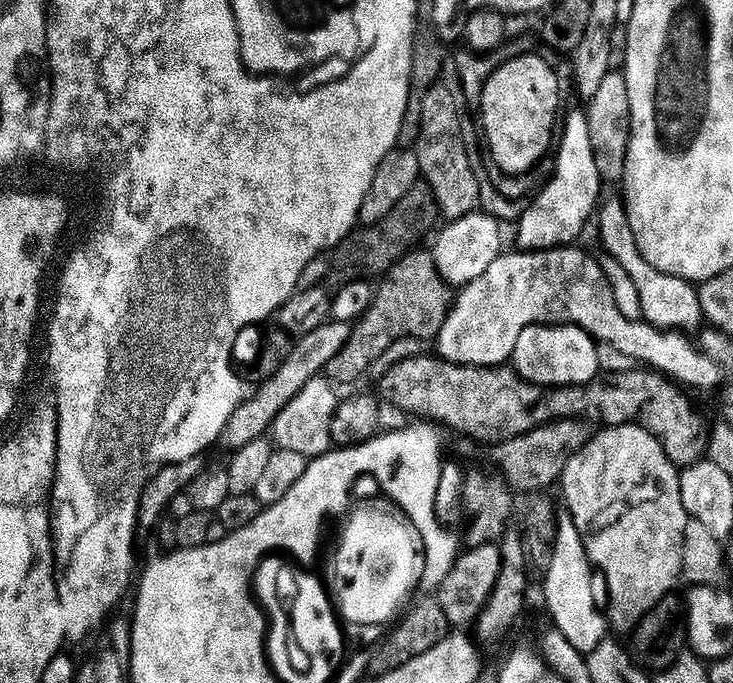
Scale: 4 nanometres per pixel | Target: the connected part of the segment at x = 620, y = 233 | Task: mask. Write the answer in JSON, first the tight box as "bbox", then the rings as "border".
{"bbox":[598,195,705,330],"border":[[[619,195],[605,199],[598,208],[600,216],[600,240],[604,243],[603,251],[613,256],[630,274],[634,286],[638,286],[638,298],[642,298],[642,317],[647,323],[661,330],[688,330],[705,323],[704,311],[700,305],[700,293],[687,280],[679,280],[670,274],[662,274],[640,256],[634,234],[630,230],[628,214],[624,211],[624,201]]]}

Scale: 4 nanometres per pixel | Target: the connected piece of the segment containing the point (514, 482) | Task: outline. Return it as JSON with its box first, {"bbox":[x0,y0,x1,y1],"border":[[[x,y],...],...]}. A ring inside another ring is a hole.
{"bbox":[491,419,593,493],"border":[[[583,419],[554,420],[530,429],[521,437],[495,445],[491,449],[492,460],[500,467],[499,475],[513,493],[544,492],[551,484],[555,485],[559,481],[566,462],[570,462],[574,453],[586,447],[592,441],[593,435],[593,425]]]}

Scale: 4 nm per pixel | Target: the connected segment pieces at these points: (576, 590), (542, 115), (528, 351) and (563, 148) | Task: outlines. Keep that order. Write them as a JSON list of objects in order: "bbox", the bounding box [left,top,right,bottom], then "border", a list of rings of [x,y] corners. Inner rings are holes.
[{"bbox":[544,512,607,654],"border":[[[567,512],[557,517],[555,549],[551,564],[544,573],[544,600],[553,620],[553,627],[563,634],[573,648],[583,654],[593,651],[607,639],[607,617],[596,610],[594,594],[594,565],[588,556],[587,545],[581,529]]]},{"bbox":[478,54,560,176],"border":[[[533,54],[514,58],[513,61],[506,62],[506,64],[501,66],[501,68],[498,69],[498,71],[495,72],[485,84],[484,97],[481,100],[478,117],[480,117],[481,122],[484,123],[484,136],[488,139],[489,150],[492,151],[491,163],[495,165],[495,167],[499,168],[501,172],[507,173],[509,176],[522,176],[531,173],[533,171],[531,168],[534,167],[548,151],[550,151],[550,153],[553,151],[554,138],[552,142],[552,135],[557,135],[558,124],[556,128],[556,115],[560,112],[560,80],[556,77],[555,71],[557,71],[557,69],[553,67],[553,65],[546,63],[540,54]]]},{"bbox":[511,324,600,388],"border":[[[532,324],[518,336],[511,363],[523,380],[540,388],[585,386],[600,372],[598,346],[587,332],[572,325]]]},{"bbox":[518,109,602,251],"border":[[[583,109],[569,114],[560,139],[556,148],[558,156],[554,176],[550,184],[525,210],[518,226],[518,248],[523,251],[548,251],[579,241],[576,239],[583,232],[591,214],[593,217],[601,199],[602,181],[597,162],[594,161],[587,113]]]}]

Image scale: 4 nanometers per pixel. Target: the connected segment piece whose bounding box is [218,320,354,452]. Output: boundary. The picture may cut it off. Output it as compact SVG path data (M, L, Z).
M327 320L310 334L302 336L295 343L296 348L277 367L278 372L266 381L252 398L247 397L241 401L235 411L227 415L227 424L218 439L219 445L222 444L229 452L237 452L250 442L261 439L271 429L278 414L301 392L302 387L306 386L306 382L315 379L328 362L346 346L353 331L353 323Z

